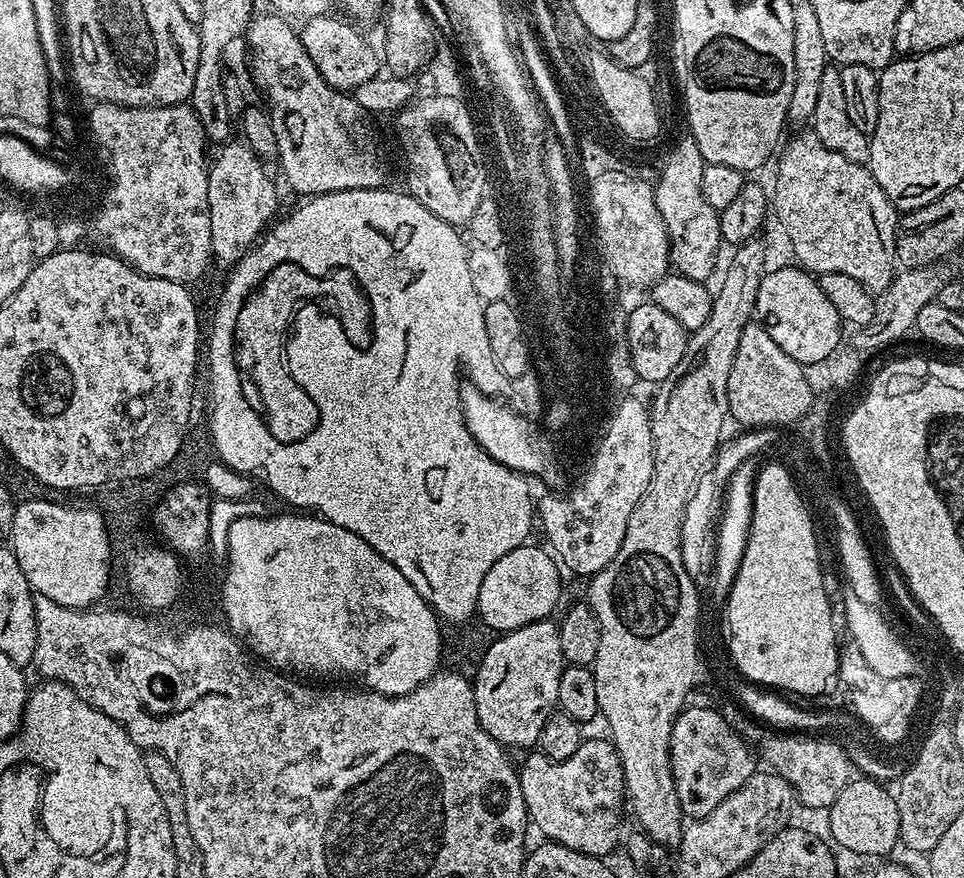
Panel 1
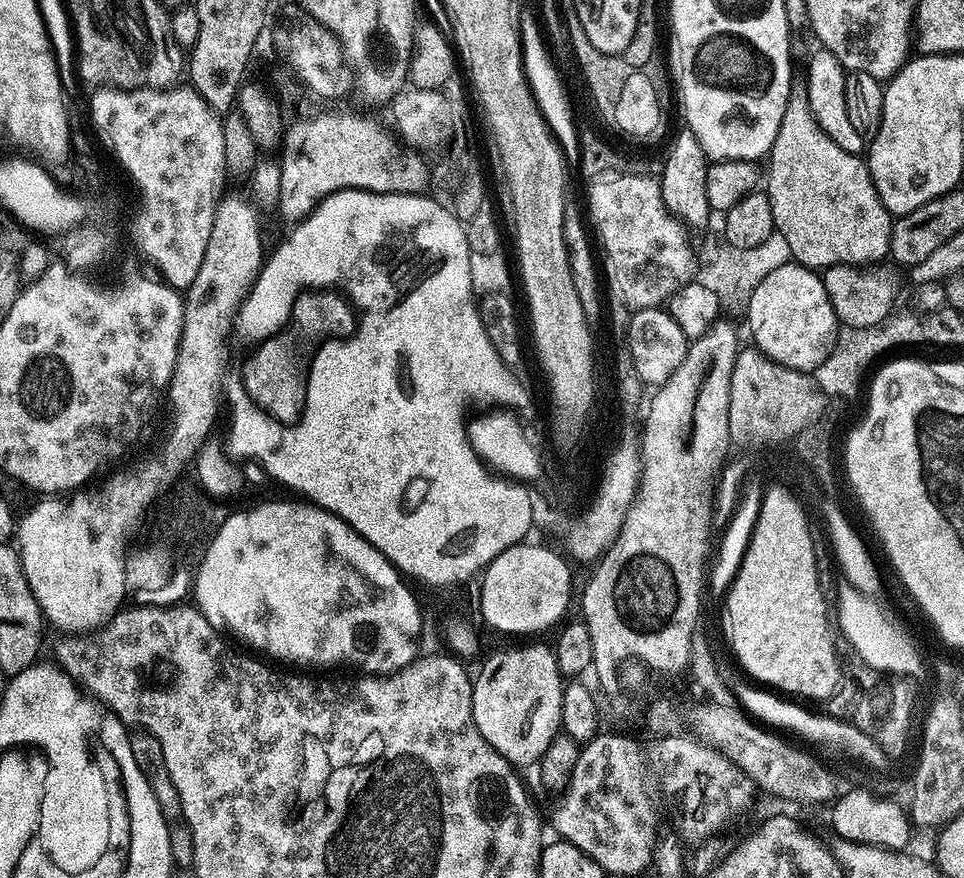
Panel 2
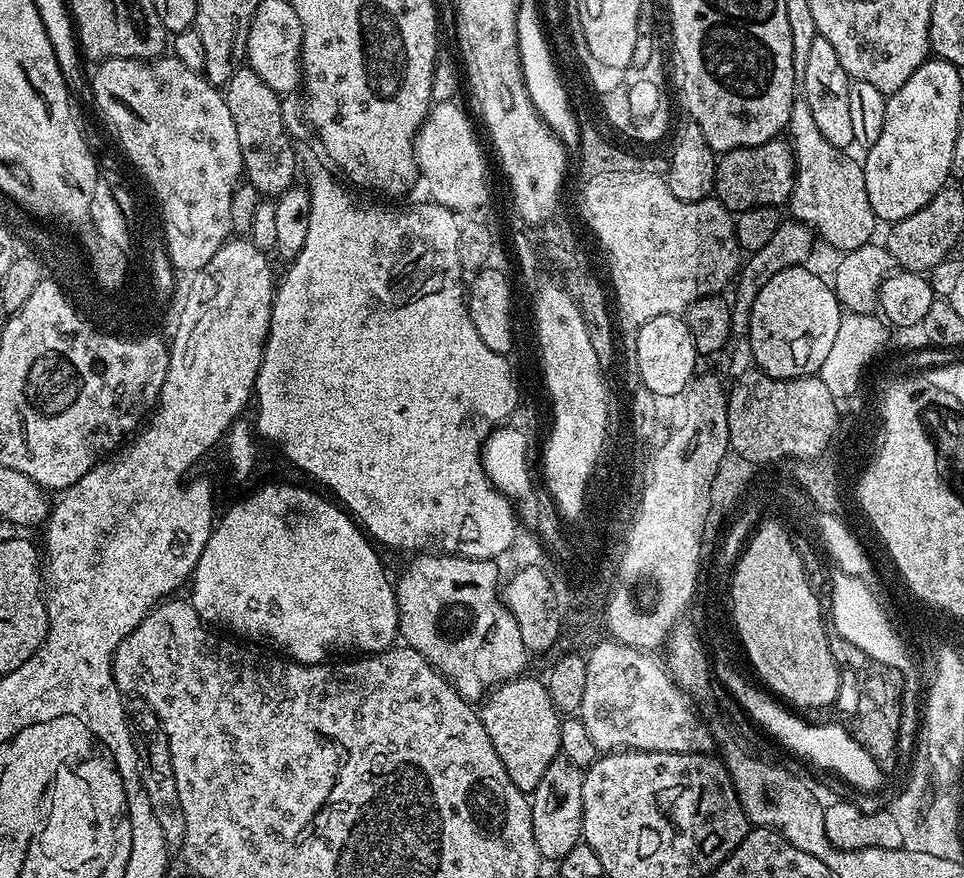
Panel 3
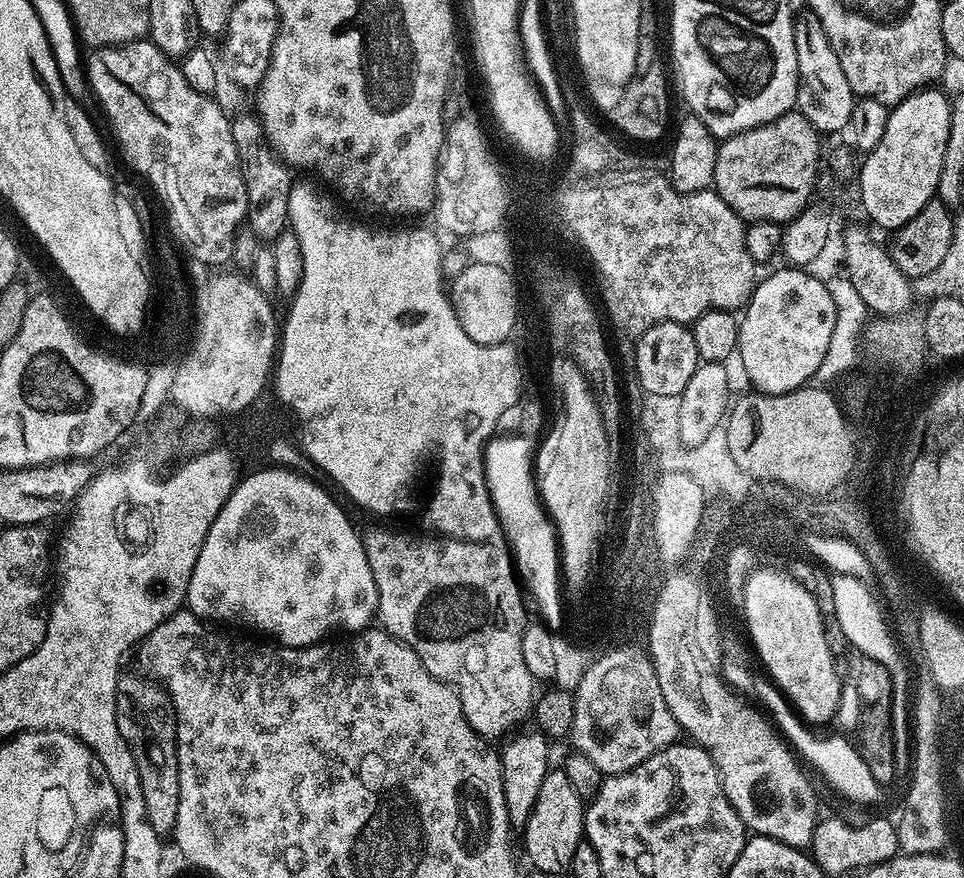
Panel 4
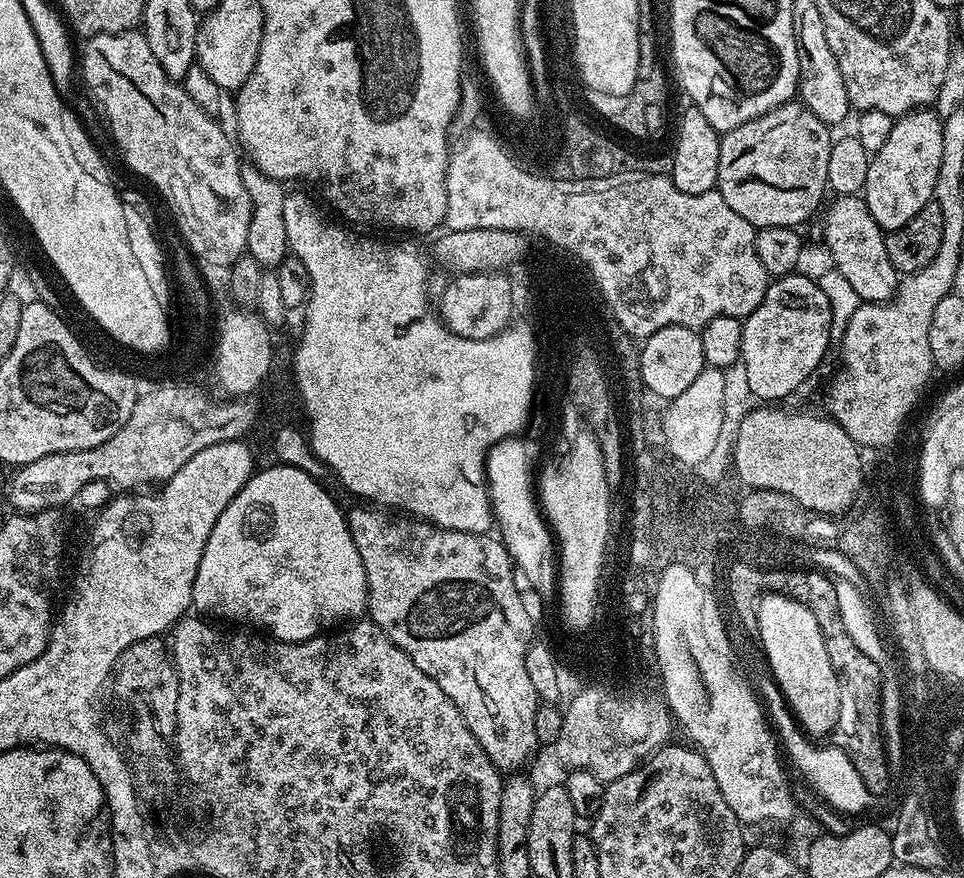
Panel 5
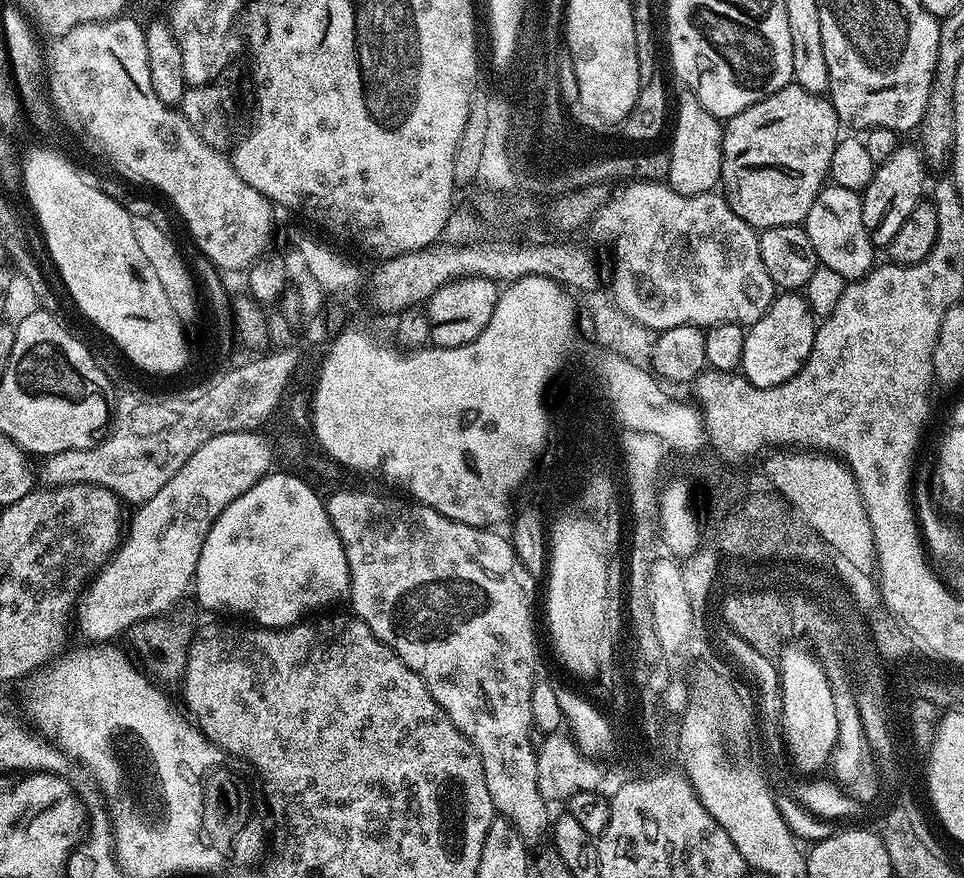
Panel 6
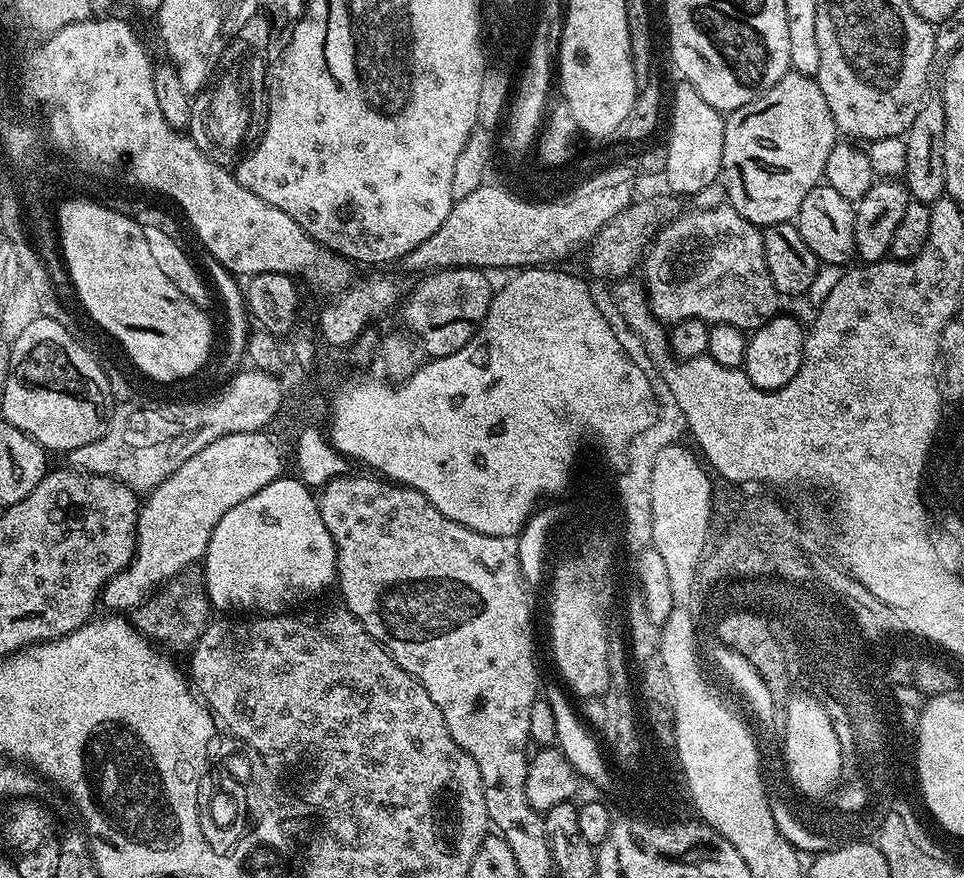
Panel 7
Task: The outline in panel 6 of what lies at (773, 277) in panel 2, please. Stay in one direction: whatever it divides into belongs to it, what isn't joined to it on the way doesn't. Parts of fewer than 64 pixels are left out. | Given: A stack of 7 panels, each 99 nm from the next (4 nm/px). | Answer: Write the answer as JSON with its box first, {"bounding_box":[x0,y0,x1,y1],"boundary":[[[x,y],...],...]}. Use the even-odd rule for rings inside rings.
{"bounding_box":[742,290,817,388],"boundary":[[[784,290],[772,305],[745,331],[742,374],[754,386],[773,388],[798,374],[814,346],[817,317],[808,304],[807,296],[796,290]]]}

